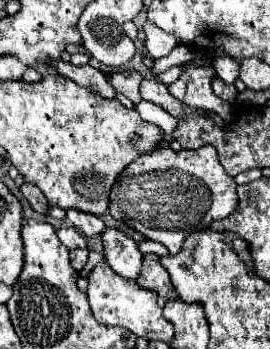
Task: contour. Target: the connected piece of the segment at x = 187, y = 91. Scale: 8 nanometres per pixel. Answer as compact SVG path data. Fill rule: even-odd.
M188 65L182 69L178 81L174 81L168 89L182 103L186 103L190 107L214 111L222 119L232 121L232 115L234 115L232 107L224 105L222 99L218 95L214 95L214 91L212 91L214 77L216 77L216 71L212 65L202 65L202 67Z

